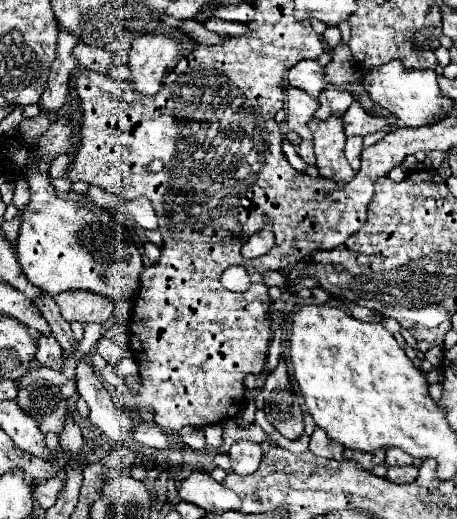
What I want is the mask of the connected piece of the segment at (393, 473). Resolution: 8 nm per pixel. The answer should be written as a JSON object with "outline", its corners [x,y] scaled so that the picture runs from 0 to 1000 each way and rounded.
{"outline":[[[869,898],[869,902],[847,902],[847,925],[860,933],[895,933],[912,921],[912,902],[908,898]]]}

